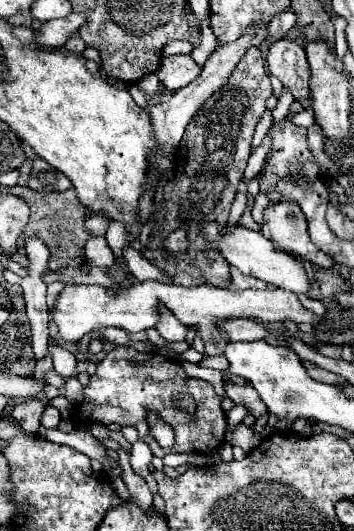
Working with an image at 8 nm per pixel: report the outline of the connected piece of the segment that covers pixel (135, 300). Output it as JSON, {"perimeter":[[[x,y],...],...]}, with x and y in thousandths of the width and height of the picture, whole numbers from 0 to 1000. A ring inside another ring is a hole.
{"perimeter":[[[379,531],[367,542],[288,542],[288,539],[220,539],[192,535],[186,546],[175,546],[164,573],[147,588],[169,633],[192,644],[220,644],[237,629],[277,621],[277,618],[339,618],[356,625],[395,625],[435,618],[446,610],[452,576],[475,580],[525,618],[548,614],[582,652],[588,670],[633,667],[638,648],[650,637],[638,625],[627,625],[616,614],[621,606],[644,599],[706,599],[723,606],[808,606],[825,603],[836,610],[881,610],[910,606],[887,588],[859,580],[836,554],[808,546],[638,546],[610,539],[492,539],[492,535],[458,535],[458,531]]]}

